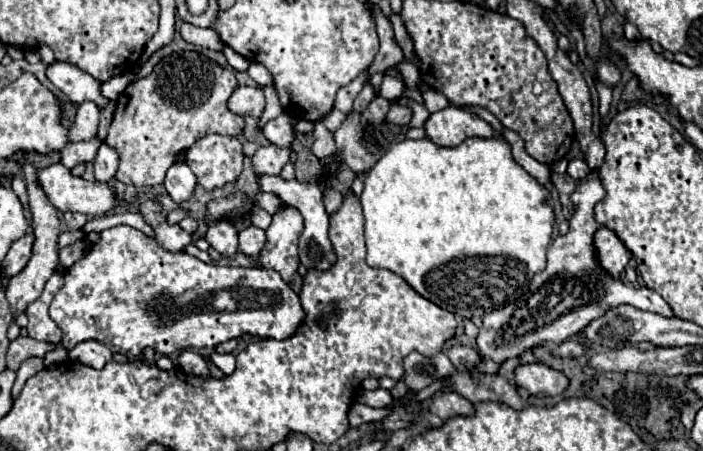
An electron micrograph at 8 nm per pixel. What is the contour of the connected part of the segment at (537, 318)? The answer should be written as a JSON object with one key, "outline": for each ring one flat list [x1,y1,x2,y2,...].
{"outline":[[598,178,586,180,574,190,572,202,576,206,576,212,570,220,570,232,566,236,558,236,550,244,548,264,544,272,534,276,534,280,530,282,530,294,518,298,514,304,508,304,484,316,484,326,480,328,480,334,476,338,478,354,482,360,494,360,502,364,508,358,520,356,522,350,534,348,542,342,560,344,580,334,590,320,602,316,602,312,620,304,630,304,640,310,660,314,664,318,674,316,666,300,654,290,646,286,634,288,632,284,620,282,610,274,602,272,602,268,598,268,598,262,594,260,592,236,600,228,594,220,594,204,602,200,602,196,606,196,606,192]]}

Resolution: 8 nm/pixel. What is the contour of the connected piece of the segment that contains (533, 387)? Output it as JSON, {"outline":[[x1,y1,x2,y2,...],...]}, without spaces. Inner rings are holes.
{"outline":[[518,364,514,380,534,396,556,396,568,386,568,378,546,364]]}

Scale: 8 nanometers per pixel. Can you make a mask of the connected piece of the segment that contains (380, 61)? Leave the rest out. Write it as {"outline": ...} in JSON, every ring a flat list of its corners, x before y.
{"outline":[[369,1,369,8,371,16,376,23,376,32,380,41,380,47,376,58,374,58,374,62,368,68,368,80,376,72,384,74,388,68,392,68,392,64,400,62,402,56,404,56,402,50,400,50,400,46,394,40,394,32,392,32,390,21,382,14,380,8,371,1]]}

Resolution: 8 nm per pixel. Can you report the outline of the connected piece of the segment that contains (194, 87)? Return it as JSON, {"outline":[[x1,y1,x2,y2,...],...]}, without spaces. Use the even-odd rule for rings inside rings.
{"outline":[[198,52,170,54,154,66,148,78,128,84,126,92,116,100,114,120,106,138,106,144,120,154,116,180,132,186,162,184,166,170,198,138,208,134,238,136,244,120,226,108,226,100,236,84,230,70]]}

